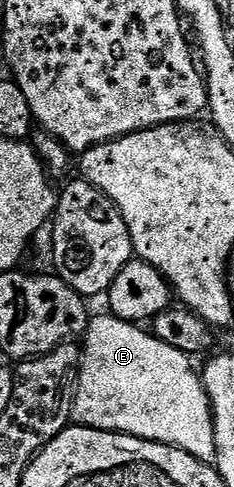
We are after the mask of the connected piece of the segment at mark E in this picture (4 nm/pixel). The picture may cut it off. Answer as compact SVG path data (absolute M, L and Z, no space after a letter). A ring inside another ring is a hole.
M112 313L94 314L83 336L81 369L77 376L77 396L73 398L72 422L100 431L117 431L134 435L152 443L165 443L180 451L191 453L199 461L212 464L217 457L213 411L209 408L209 394L202 380L193 372L190 356L179 349L171 349L144 326L118 319Z

